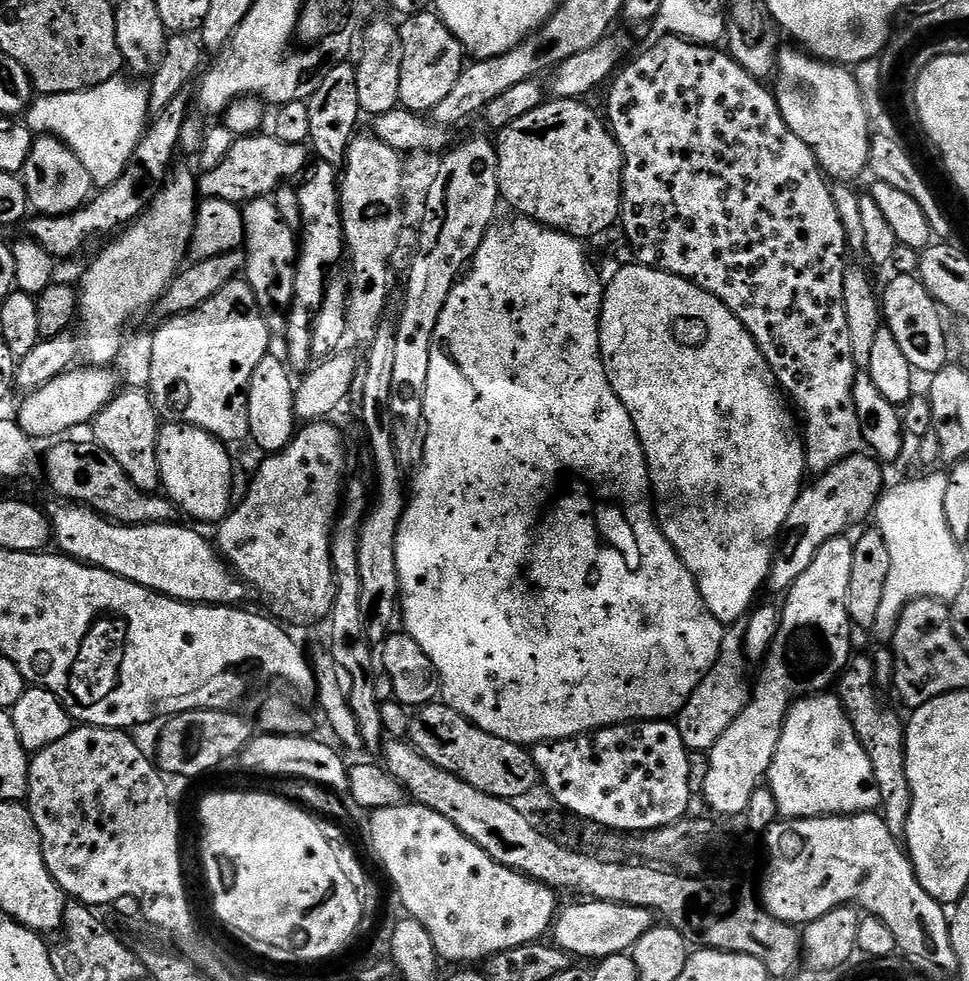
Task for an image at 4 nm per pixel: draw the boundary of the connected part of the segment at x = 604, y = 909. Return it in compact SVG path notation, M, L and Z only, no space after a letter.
M600 901L576 902L557 915L552 927L552 940L557 947L566 950L573 957L601 960L631 951L642 934L655 925L655 915L641 907L622 906L620 903Z

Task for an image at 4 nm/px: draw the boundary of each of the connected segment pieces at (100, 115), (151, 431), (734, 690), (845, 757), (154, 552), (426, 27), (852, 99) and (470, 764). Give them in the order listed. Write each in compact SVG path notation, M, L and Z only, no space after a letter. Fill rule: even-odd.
M117 78L102 82L90 90L74 94L54 94L33 99L26 113L26 123L33 133L57 136L62 143L90 170L90 178L97 189L108 188L132 161L144 129L150 124L148 88L135 79Z
M143 387L121 391L101 410L90 425L91 439L106 454L114 454L118 466L126 470L126 478L138 486L138 490L149 494L161 491L160 463L158 462L158 442L162 427L161 417L158 415L152 397Z
M745 619L736 620L727 627L719 658L716 659L714 666L707 672L687 700L686 706L678 714L676 725L682 736L683 744L690 752L707 752L711 749L748 703L750 682L746 680L746 666L748 666L744 648L746 631L747 621Z
M817 694L801 696L786 714L786 722L782 726L782 738L778 738L778 750L774 750L774 762L770 762L770 770L766 777L766 786L774 794L774 802L778 802L781 817L790 820L814 818L815 816L852 816L856 812L874 812L881 807L882 801L878 782L874 782L874 766L870 766L870 758L866 758L866 750L862 750L862 742L858 742L858 734L854 734L854 726L842 706L839 695Z
M67 502L57 503L57 508L50 512L50 532L54 537L54 544L56 544L61 553L65 556L70 556L74 560L80 561L81 564L91 564L93 568L101 568L102 570L110 570L114 574L118 574L122 578L126 578L130 582L135 584L141 584L143 588L148 588L152 592L160 592L163 596L169 596L175 600L181 600L187 604L218 604L221 606L236 606L241 603L240 600L246 593L246 585L235 572L228 566L228 561L220 555L217 545L213 543L211 539L208 540L204 536L199 536L192 528L183 528L180 522L173 522L170 524L134 524L131 526L125 526L123 524L114 524L110 520L104 519L104 517L93 512L90 508L81 508L79 504L70 504Z
M435 11L420 12L407 17L403 23L399 25L402 38L400 103L412 112L428 114L442 102L442 98L446 98L446 94L450 94L450 90L454 90L466 66L466 53L456 35Z
M799 47L779 49L776 58L774 95L776 105L790 130L814 150L816 161L820 163L820 171L825 177L836 182L856 182L860 175L868 172L868 159L872 146L873 129L870 127L868 111L860 93L860 87L855 75L847 67L839 64L829 64L827 60L818 60L808 55Z
M443 702L427 704L411 715L408 738L428 761L491 797L518 802L541 783L540 771L527 747L488 734Z

